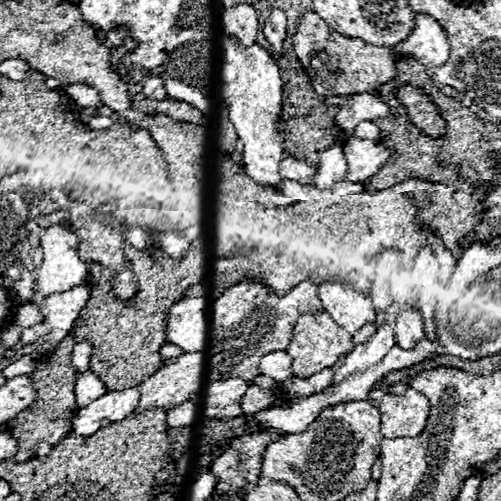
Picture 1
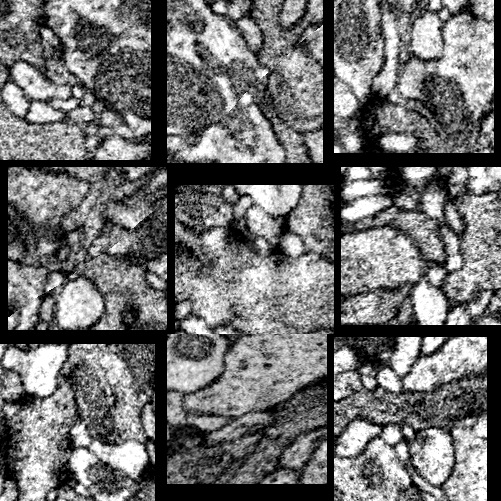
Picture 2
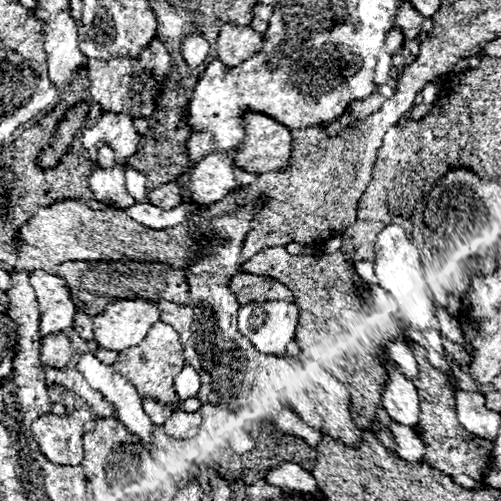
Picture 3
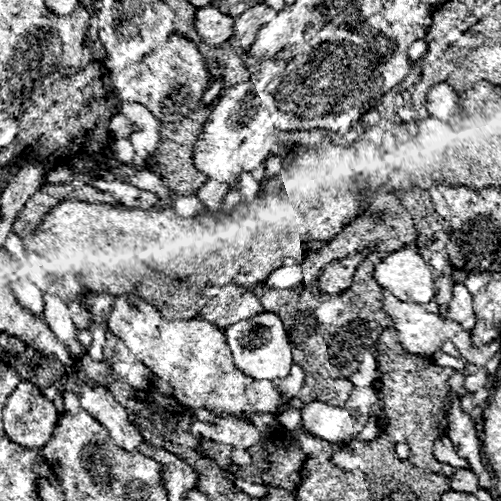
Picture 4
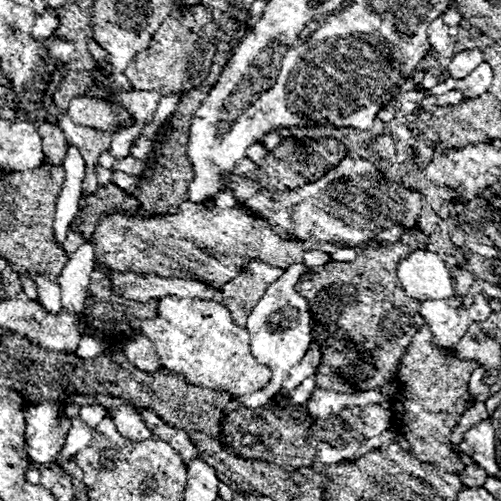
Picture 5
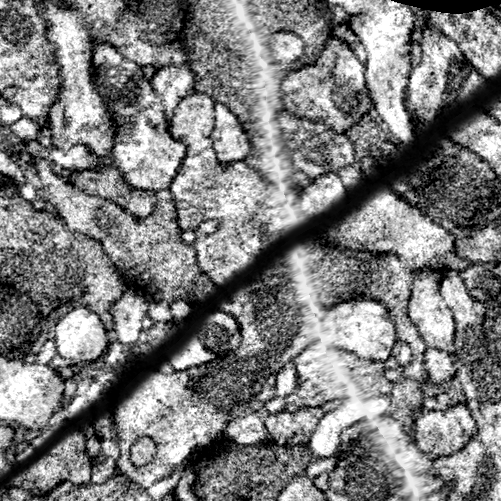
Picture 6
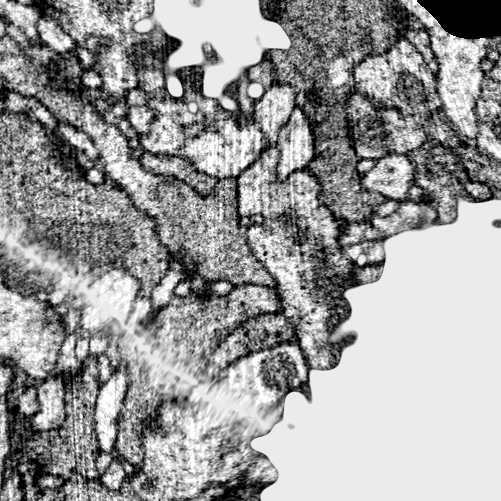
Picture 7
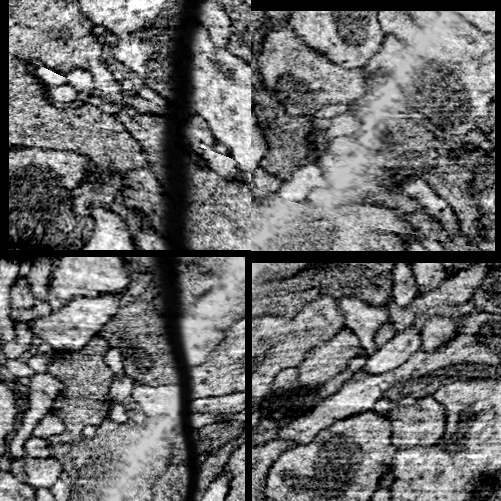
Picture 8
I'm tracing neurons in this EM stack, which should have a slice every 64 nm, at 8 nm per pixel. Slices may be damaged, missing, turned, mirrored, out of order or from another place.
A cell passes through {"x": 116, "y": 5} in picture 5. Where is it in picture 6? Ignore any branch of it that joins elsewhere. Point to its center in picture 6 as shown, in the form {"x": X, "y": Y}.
{"x": 332, "y": 92}

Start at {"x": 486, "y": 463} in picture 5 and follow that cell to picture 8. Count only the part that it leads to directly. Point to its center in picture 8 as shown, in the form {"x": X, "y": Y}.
{"x": 45, "y": 386}

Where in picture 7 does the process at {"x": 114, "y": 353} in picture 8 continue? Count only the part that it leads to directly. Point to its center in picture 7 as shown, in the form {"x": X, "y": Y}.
{"x": 103, "y": 368}

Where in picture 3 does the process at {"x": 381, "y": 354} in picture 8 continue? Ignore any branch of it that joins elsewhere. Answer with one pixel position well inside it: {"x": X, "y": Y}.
{"x": 127, "y": 401}

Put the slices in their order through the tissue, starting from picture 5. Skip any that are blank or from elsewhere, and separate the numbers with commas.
5, 2, 4, 8, 1, 3, 7, 6

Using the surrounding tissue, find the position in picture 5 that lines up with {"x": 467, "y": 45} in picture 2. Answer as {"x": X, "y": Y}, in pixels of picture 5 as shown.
{"x": 11, "y": 14}

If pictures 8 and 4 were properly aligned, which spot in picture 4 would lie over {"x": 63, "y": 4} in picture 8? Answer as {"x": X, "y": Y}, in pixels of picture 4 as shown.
{"x": 455, "y": 22}

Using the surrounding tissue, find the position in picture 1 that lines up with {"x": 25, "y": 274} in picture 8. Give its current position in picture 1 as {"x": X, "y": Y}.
{"x": 10, "y": 284}

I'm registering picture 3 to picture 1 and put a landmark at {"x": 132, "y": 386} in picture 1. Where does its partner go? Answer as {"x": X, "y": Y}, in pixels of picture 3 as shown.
{"x": 346, "y": 392}

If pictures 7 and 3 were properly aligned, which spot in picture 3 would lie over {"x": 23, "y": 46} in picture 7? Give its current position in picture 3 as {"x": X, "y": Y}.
{"x": 488, "y": 0}

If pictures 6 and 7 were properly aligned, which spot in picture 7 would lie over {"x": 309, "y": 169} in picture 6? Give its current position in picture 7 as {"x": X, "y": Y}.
{"x": 368, "y": 154}

